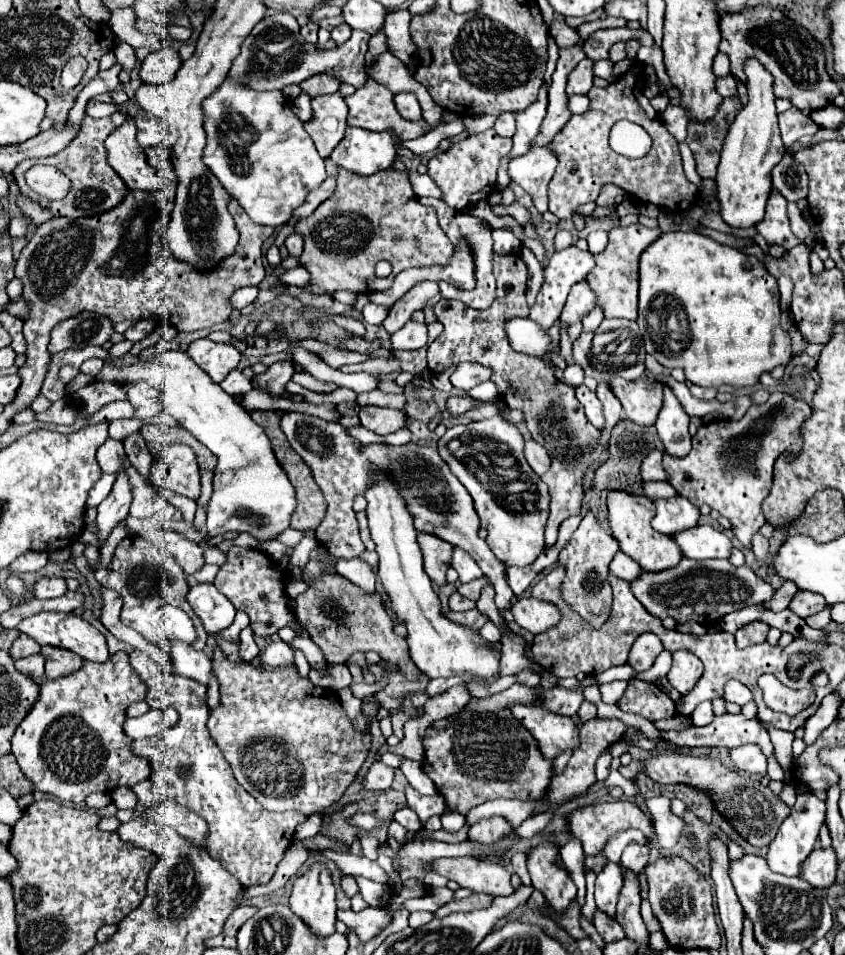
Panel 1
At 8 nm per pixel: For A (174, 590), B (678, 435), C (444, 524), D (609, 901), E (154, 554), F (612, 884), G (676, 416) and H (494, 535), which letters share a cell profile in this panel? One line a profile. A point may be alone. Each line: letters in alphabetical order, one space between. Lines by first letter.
A E
B G
C
D F
H

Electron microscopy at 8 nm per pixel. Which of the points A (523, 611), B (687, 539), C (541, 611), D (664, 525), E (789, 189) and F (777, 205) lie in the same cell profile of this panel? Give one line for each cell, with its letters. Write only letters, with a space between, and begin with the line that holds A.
A C
B
D
E
F

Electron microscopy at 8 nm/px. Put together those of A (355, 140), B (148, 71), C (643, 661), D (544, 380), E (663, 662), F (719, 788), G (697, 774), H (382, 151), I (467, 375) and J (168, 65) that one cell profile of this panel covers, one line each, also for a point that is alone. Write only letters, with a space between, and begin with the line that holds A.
A H
B J
C
D
E
F G
I

